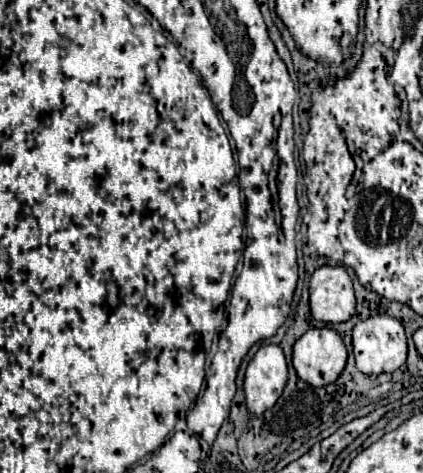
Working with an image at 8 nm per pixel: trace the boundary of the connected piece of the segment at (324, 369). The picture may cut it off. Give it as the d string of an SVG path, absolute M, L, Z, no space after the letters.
M312 328L294 344L292 364L310 386L328 386L342 374L346 358L346 346L336 330Z

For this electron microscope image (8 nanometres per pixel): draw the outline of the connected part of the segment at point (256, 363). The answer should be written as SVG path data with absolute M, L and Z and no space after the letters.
M278 344L260 346L246 368L244 392L246 406L252 416L260 416L280 398L288 380L284 352Z

